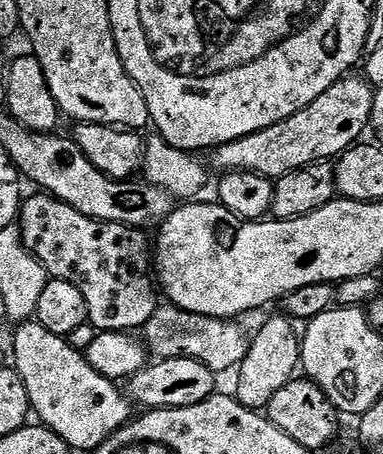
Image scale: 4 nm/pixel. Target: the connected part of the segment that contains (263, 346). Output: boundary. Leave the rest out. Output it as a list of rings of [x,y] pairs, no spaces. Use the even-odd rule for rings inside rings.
[[[284,315],[273,317],[261,330],[252,334],[247,355],[236,370],[237,390],[235,396],[239,403],[249,409],[264,410],[282,387],[298,376],[301,364],[301,337],[295,330],[294,322]]]

